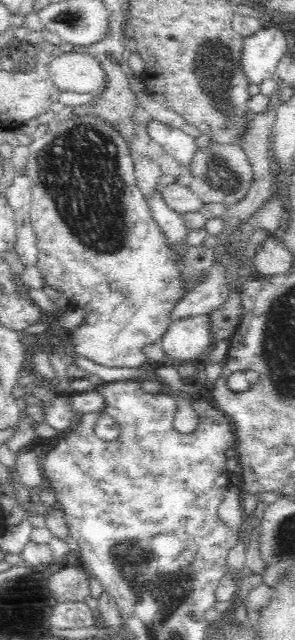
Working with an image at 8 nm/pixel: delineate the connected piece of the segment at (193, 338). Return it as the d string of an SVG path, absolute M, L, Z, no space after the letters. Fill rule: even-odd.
M202 311L199 314L182 315L174 319L170 325L168 334L165 334L165 337L162 339L165 352L169 356L174 356L174 360L182 362L190 360L198 364L198 359L204 354L204 350L207 350L211 343L211 312Z

